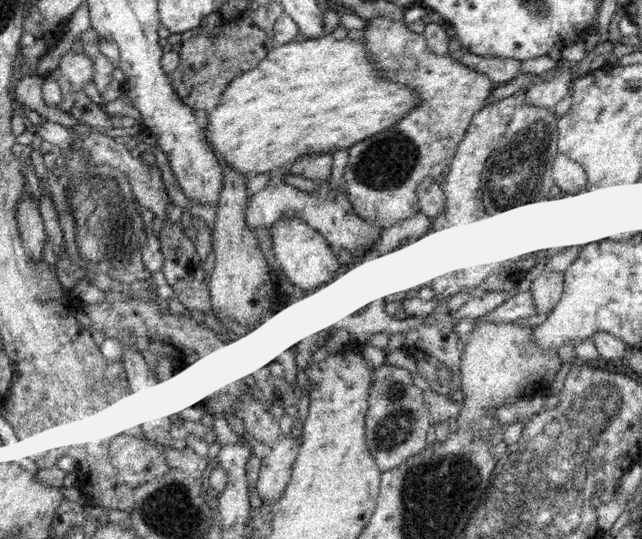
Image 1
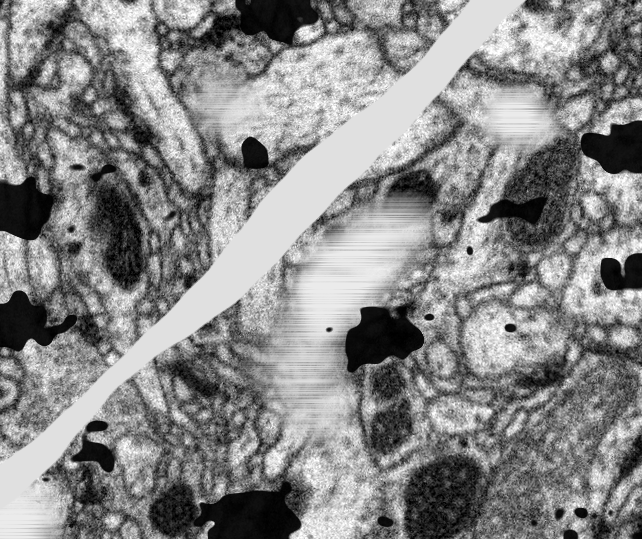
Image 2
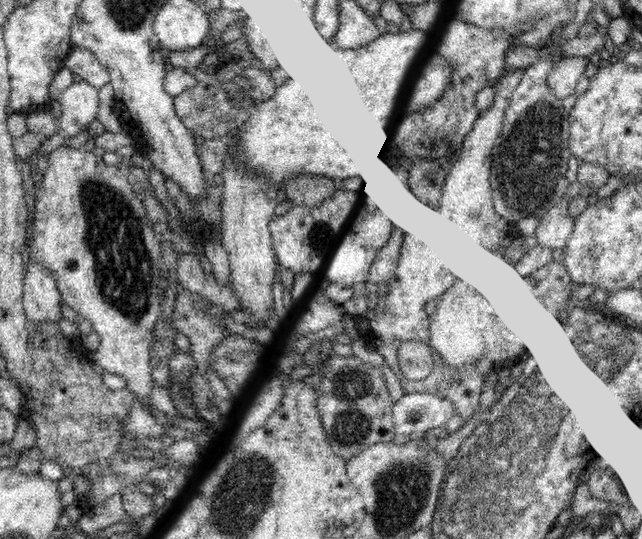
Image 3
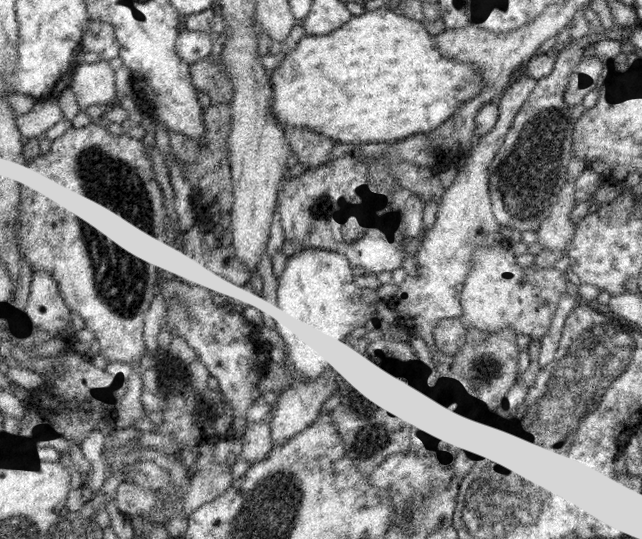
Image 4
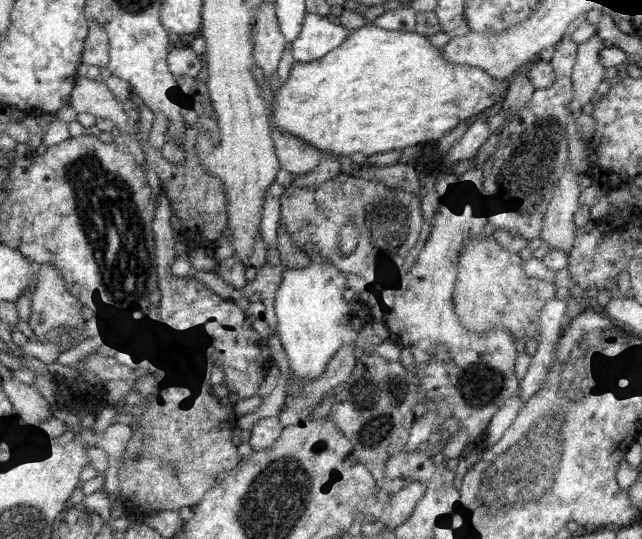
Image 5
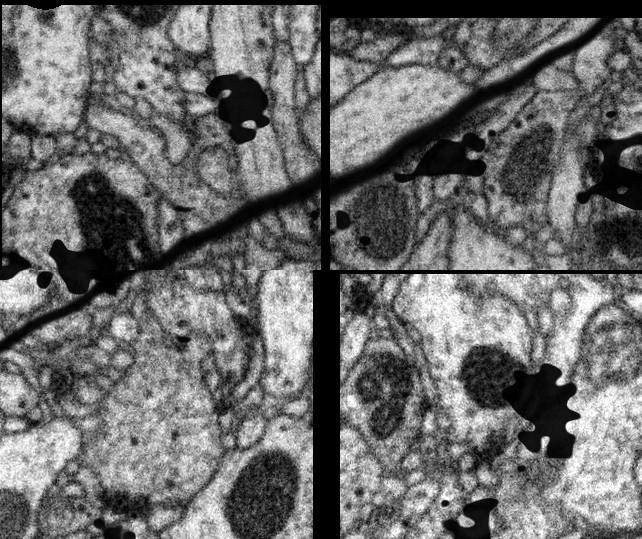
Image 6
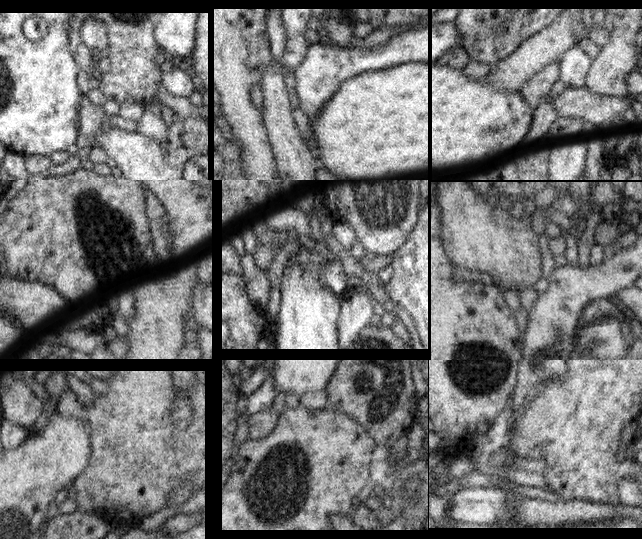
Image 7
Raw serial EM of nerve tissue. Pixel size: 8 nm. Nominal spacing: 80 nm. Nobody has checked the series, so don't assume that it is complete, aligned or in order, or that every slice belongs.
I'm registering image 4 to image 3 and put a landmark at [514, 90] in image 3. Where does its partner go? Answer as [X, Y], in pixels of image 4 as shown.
[522, 101]

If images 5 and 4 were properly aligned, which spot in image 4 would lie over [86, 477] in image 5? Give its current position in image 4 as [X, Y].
[81, 488]

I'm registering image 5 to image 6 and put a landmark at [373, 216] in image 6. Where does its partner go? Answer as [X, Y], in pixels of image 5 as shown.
[378, 219]

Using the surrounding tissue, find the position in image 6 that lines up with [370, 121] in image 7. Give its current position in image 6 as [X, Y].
[381, 122]

